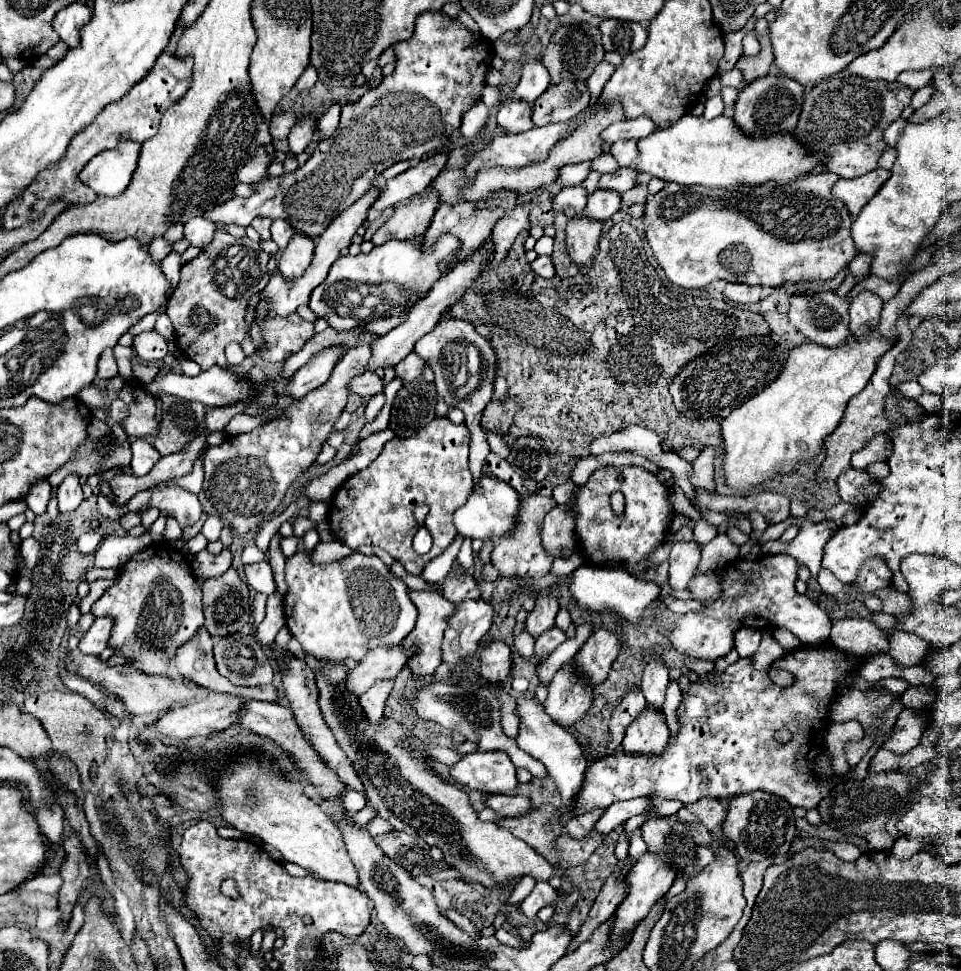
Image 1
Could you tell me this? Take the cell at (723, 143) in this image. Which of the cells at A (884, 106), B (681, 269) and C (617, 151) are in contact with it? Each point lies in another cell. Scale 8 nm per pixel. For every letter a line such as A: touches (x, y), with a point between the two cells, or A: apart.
A: touches (806, 149)
B: touches (742, 185)
C: touches (637, 153)

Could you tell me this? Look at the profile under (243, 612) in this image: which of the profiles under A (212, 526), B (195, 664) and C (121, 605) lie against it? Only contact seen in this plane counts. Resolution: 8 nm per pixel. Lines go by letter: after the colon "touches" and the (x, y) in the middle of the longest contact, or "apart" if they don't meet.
A: apart
B: touches (208, 633)
C: touches (201, 605)

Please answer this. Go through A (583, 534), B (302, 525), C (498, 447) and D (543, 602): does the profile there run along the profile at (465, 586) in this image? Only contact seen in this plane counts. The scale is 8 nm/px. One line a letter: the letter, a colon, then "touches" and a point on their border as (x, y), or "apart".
A: apart
B: apart
C: apart
D: apart

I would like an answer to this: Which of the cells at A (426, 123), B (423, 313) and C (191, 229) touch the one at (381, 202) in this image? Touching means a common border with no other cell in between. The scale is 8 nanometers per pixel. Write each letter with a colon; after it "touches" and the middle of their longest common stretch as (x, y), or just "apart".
A: touches (430, 154)
B: apart
C: apart

